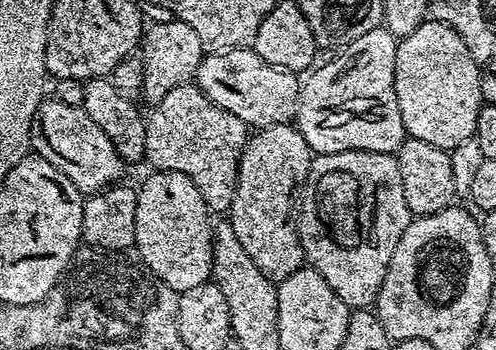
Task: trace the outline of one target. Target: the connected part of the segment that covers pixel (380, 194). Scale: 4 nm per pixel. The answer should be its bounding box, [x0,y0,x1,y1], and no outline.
[297,151,412,309]

